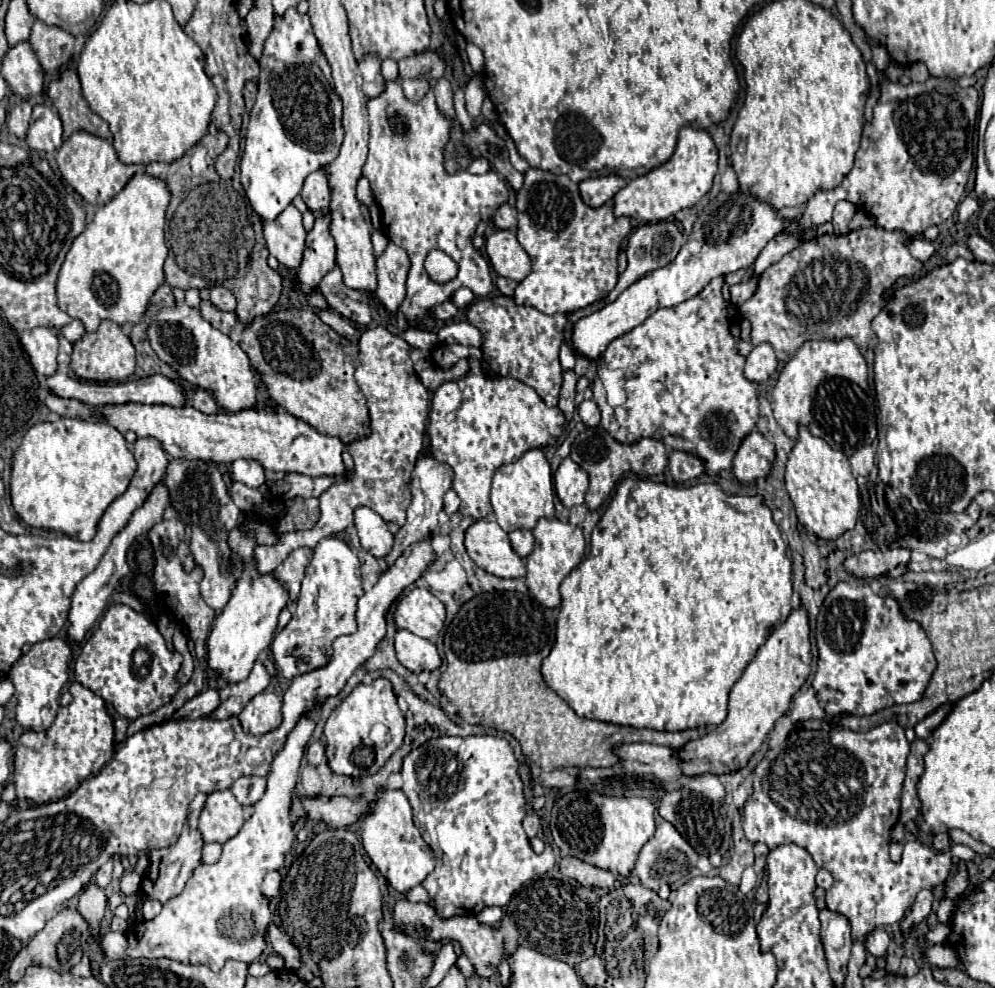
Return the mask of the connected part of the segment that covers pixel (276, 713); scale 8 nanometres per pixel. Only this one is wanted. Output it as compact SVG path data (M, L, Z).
M261 693L253 697L239 713L239 721L245 733L265 735L281 725L281 697L275 693Z

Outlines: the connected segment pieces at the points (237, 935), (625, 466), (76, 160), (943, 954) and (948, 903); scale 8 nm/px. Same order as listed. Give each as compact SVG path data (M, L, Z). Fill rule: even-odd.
M319 709L303 715L289 733L285 747L273 757L265 795L255 803L255 811L245 821L243 829L223 843L221 859L215 865L201 863L193 871L185 889L167 901L155 919L139 921L135 927L125 931L129 957L167 957L191 965L207 965L209 969L219 971L229 959L251 963L263 953L271 911L267 909L267 897L261 893L261 883L265 873L277 871L283 865L283 859L295 841L289 817L291 797L305 747L317 723L317 713Z
M589 427L581 431L573 445L571 445L571 459L581 465L581 469L587 471L589 475L589 489L585 495L585 503L589 509L597 509L611 489L617 485L617 481L627 475L627 473L637 473L637 475L659 475L665 465L667 465L667 449L661 441L657 439L641 439L631 445L623 445L615 441L603 427Z
M77 131L73 133L67 141L63 141L61 149L57 151L57 167L63 175L63 179L87 201L87 203L95 203L95 205L105 205L109 203L125 185L127 181L141 171L139 165L125 165L119 161L115 147L111 145L111 141L95 137L91 133L85 131Z
M931 945L923 949L923 959L933 967L957 967L957 953L945 945Z
M941 899L941 903L939 903L939 907L937 907L937 919L941 921L941 923L949 923L949 917L951 917L951 913L953 913L953 901L951 899Z

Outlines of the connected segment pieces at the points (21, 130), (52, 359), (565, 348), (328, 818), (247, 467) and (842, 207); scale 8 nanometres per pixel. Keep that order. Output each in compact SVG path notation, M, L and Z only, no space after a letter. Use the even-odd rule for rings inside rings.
M19 101L13 111L7 115L7 127L9 131L19 137L19 139L25 139L25 133L27 133L27 127L29 127L29 119L31 119L31 103L29 101Z
M35 327L21 333L21 343L37 373L51 377L57 371L57 335L55 329Z
M565 339L560 347L559 360L563 371L567 371L567 369L573 369L575 367L576 356L572 346L570 345L569 339Z
M315 797L315 799L303 799L303 809L311 819L323 821L329 827L347 827L355 821L359 821L367 813L367 803L351 803L347 797Z
M237 459L237 461L233 461L231 471L233 471L233 481L241 481L241 483L245 483L249 487L261 487L265 483L263 469L253 459Z
M839 201L835 205L835 211L833 211L833 227L835 227L835 233L845 233L847 231L847 225L851 221L851 217L855 215L855 205L849 203L849 201Z

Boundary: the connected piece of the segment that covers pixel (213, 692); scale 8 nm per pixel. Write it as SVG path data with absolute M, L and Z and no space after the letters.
M207 689L199 695L195 695L191 701L187 701L179 711L175 711L173 719L177 717L187 717L187 719L193 719L193 717L203 717L203 715L211 715L213 711L217 711L221 705L221 697L219 697L219 691L217 689Z

